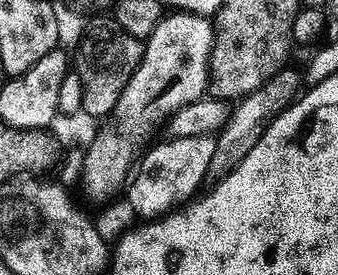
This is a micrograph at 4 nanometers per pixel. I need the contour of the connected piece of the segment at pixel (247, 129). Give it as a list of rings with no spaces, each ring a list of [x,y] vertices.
[[[286,67],[280,70],[275,75],[271,75],[266,82],[262,83],[258,89],[244,94],[236,103],[236,107],[230,110],[227,116],[226,125],[220,130],[214,138],[214,149],[212,160],[209,161],[208,168],[205,169],[205,177],[202,178],[201,189],[204,192],[212,191],[217,185],[221,183],[237,167],[237,165],[246,162],[248,153],[251,149],[256,147],[257,141],[260,140],[261,133],[268,126],[274,115],[279,114],[285,108],[289,107],[293,103],[300,92],[299,79],[301,83],[301,75],[293,70],[293,67]]]

